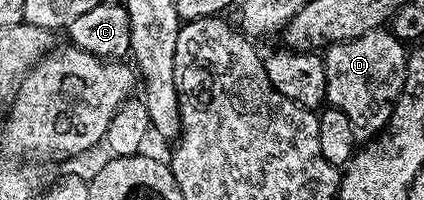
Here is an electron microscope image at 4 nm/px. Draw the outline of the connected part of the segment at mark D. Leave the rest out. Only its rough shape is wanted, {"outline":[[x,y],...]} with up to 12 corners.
{"outline":[[386,27],[322,57],[325,104],[355,142],[378,136],[404,87],[407,46]]}

